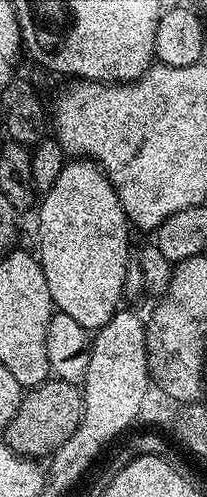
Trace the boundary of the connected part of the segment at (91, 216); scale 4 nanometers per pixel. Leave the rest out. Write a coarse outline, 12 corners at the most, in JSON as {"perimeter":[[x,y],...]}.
{"perimeter":[[66,160],[40,198],[51,299],[96,331],[119,311],[129,218],[105,170]]}

